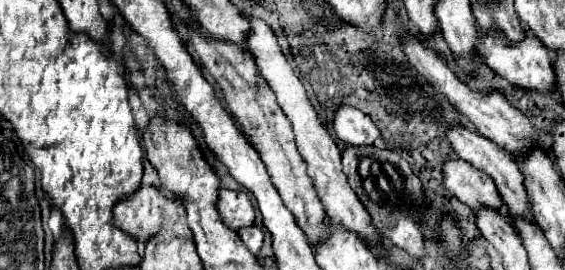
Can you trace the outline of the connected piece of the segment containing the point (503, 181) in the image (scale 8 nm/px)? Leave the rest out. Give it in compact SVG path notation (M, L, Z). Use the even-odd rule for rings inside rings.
M456 123L454 127L450 127L450 131L446 131L446 139L448 139L448 143L452 145L452 151L454 151L460 159L472 163L476 169L484 171L486 175L490 175L490 177L494 179L494 183L496 183L496 187L498 187L502 199L506 201L506 205L508 205L508 209L510 209L512 213L520 213L520 215L522 215L522 213L524 213L524 215L530 213L530 211L528 211L526 189L524 189L524 183L522 183L522 173L520 173L520 169L518 169L518 163L512 159L512 155L510 155L508 151L502 151L502 147L498 147L494 141L490 141L490 139L486 139L486 137L482 137L482 135L478 135L478 133L474 133L472 129L468 129L468 127L460 125L460 123Z

